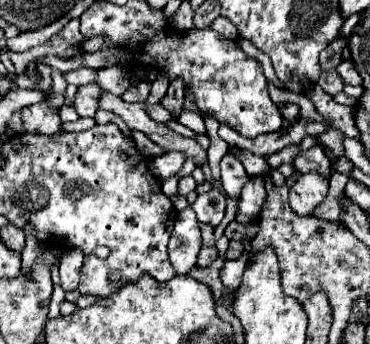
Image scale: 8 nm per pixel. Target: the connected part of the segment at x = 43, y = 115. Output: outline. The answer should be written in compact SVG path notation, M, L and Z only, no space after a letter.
M47 99L21 109L21 119L23 119L23 131L29 131L29 133L55 135L61 129L59 111L53 109L47 103Z

